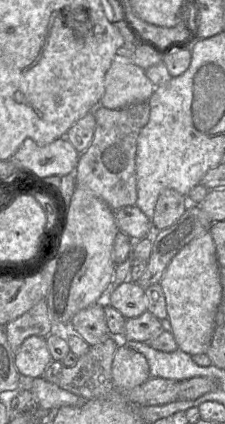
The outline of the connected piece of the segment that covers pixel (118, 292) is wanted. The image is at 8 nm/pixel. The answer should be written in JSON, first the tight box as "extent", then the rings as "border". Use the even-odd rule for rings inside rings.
{"extent":[107,281,147,319],"border":[[[124,281],[110,289],[107,303],[119,311],[125,319],[135,318],[147,311],[145,289],[136,282]]]}

